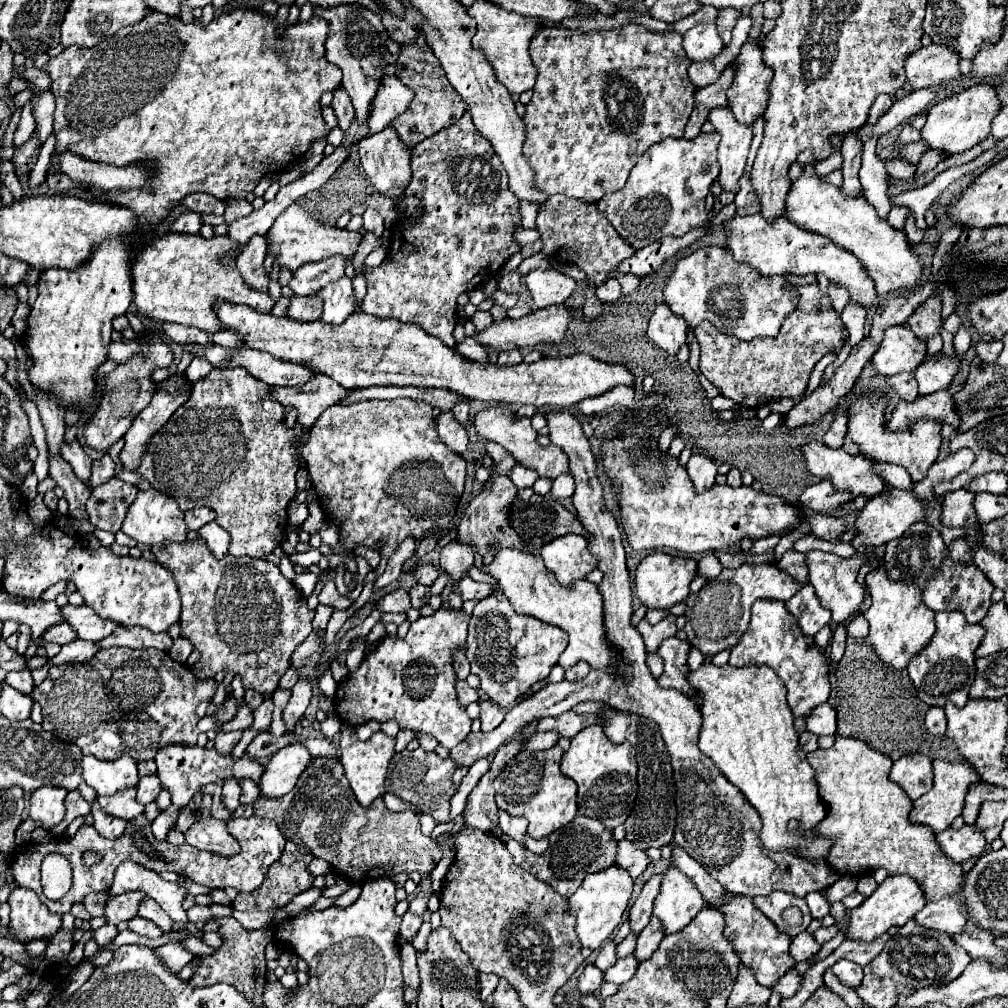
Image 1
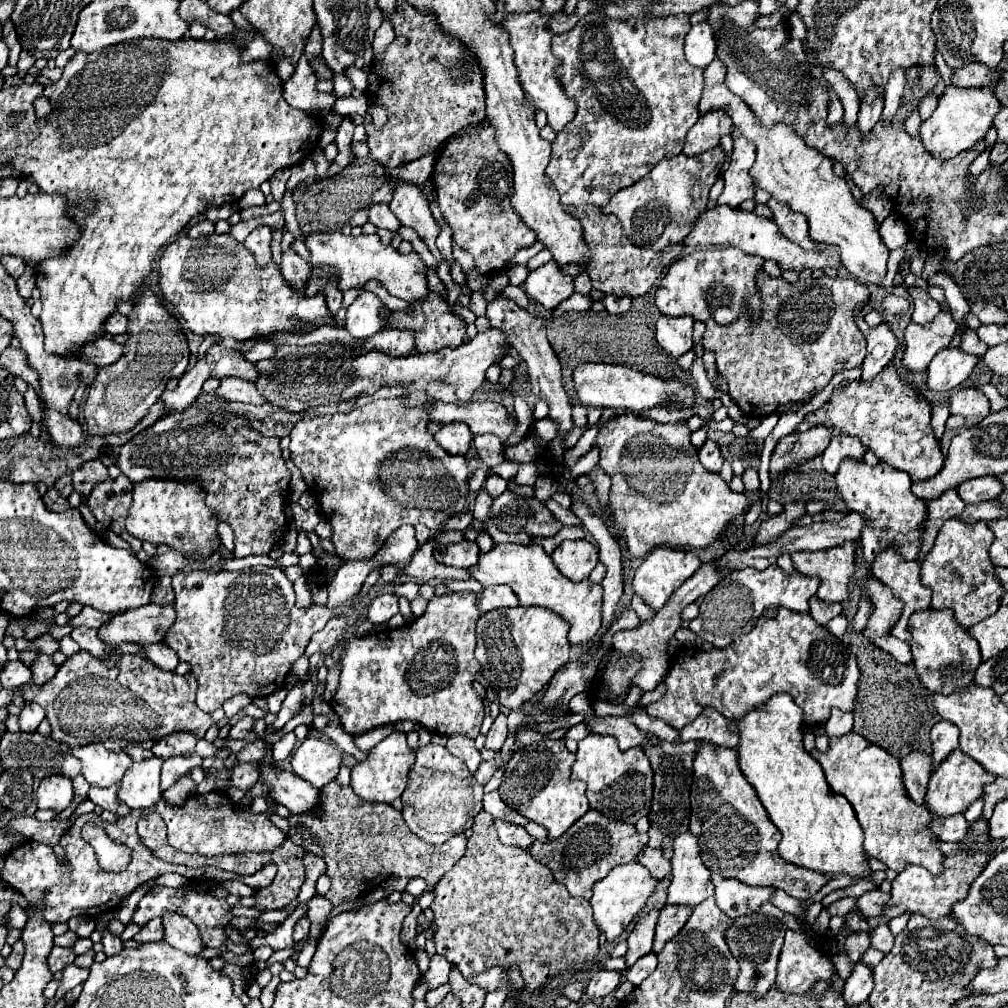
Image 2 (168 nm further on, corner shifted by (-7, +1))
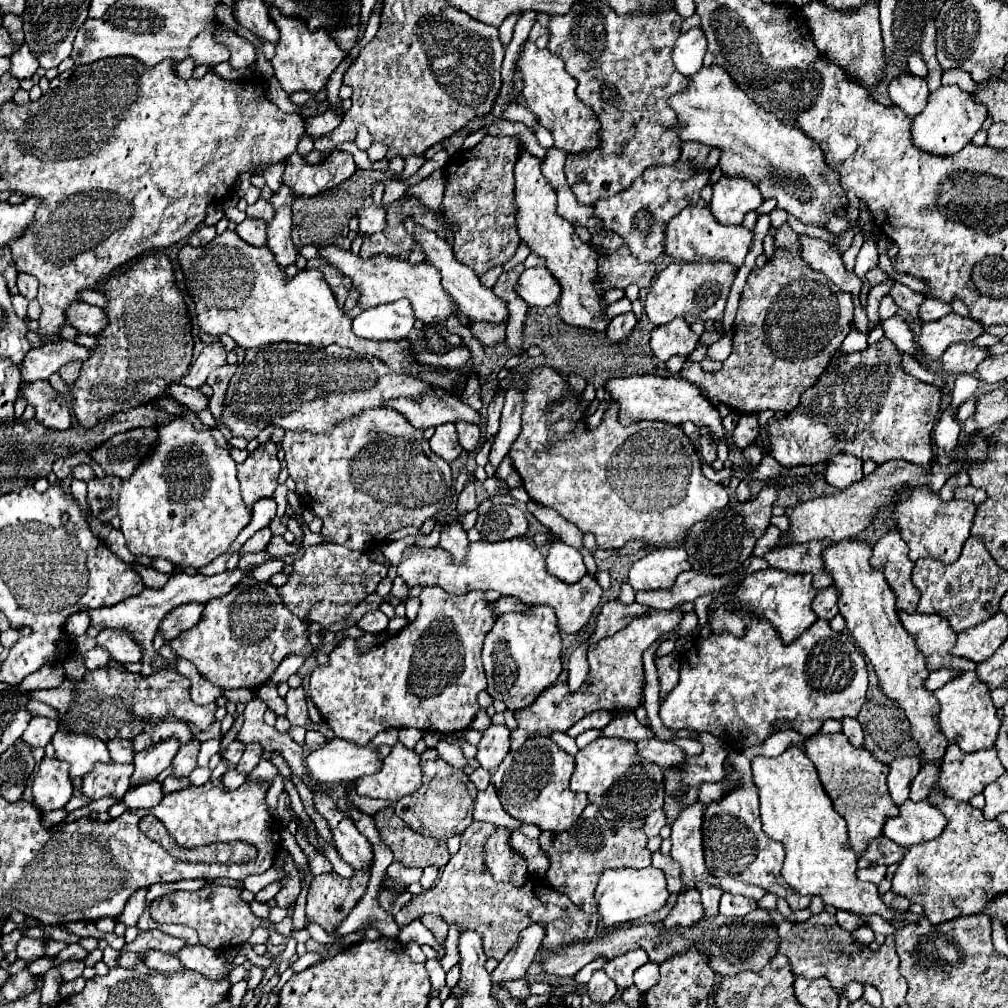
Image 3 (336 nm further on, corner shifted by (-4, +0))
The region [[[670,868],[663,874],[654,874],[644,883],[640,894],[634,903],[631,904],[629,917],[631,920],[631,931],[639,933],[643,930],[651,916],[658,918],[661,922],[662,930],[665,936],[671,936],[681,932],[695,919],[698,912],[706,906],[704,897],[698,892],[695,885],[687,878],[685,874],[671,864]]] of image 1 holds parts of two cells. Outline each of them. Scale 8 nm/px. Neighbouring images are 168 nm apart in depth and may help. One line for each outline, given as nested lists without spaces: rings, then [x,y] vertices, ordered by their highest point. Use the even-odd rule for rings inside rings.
[[[671,864],[663,873],[652,915],[661,922],[665,936],[681,932],[706,906],[704,897],[685,874]]]
[[[654,874],[651,876],[651,878],[644,883],[634,903],[631,904],[629,917],[632,932],[639,933],[648,925],[648,922],[650,922],[651,916],[653,916],[653,903],[655,903],[656,895],[658,895],[658,891],[660,891],[662,879],[663,874]]]

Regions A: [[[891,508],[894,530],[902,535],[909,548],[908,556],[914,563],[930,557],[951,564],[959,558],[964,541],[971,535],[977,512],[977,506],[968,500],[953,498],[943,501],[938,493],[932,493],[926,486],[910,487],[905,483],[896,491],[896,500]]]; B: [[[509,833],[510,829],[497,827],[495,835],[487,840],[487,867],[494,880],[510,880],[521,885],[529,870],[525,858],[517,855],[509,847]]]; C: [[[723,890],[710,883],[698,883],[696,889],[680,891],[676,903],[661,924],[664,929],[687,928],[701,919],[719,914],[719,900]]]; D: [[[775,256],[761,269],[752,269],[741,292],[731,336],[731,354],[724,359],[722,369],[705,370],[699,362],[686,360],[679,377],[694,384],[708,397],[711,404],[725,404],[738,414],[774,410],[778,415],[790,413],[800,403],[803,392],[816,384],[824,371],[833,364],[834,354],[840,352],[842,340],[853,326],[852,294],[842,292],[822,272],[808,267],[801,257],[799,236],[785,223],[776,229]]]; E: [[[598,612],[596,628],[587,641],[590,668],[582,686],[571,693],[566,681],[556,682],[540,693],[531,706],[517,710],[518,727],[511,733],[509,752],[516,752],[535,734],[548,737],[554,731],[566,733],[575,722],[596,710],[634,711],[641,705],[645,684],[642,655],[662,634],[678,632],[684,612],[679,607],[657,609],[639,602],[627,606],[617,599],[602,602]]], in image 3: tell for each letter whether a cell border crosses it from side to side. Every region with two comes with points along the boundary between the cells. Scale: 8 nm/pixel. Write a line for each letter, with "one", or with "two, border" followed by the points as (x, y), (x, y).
A: one
B: one
C: two, border (696, 889), (700, 894), (703, 918)
D: one
E: two, border (647, 607), (643, 614), (635, 616), (625, 626), (589, 648)

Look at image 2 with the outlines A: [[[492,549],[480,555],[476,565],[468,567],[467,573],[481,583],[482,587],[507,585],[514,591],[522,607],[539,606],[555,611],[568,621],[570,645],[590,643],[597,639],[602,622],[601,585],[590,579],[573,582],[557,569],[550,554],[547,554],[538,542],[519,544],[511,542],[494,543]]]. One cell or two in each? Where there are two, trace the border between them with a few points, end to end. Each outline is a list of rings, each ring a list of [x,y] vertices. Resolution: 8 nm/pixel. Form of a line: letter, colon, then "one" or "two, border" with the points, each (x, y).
A: one

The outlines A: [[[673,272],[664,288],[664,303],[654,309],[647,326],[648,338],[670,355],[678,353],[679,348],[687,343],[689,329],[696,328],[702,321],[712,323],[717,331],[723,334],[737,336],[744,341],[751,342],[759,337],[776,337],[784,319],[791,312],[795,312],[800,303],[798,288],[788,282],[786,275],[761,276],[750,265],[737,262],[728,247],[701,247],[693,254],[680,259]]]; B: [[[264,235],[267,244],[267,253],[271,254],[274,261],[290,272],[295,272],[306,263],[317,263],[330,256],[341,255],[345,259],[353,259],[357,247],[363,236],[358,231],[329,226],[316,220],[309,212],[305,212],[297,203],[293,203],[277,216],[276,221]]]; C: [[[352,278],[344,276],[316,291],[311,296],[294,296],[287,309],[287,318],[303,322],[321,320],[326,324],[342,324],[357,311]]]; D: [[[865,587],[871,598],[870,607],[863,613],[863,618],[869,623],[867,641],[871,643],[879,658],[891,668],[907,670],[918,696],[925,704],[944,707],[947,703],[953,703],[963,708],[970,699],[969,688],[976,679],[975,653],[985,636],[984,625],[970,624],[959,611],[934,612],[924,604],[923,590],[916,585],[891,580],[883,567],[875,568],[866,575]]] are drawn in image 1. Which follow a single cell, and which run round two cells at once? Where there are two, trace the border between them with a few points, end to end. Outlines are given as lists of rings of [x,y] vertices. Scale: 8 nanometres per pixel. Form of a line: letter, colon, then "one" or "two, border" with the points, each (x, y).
A: two, border (664, 303), (677, 315), (690, 327)
B: one
C: two, border (314, 295), (322, 301), (319, 319)
D: two, border (935, 612), (934, 634), (919, 654), (907, 664), (907, 669)

